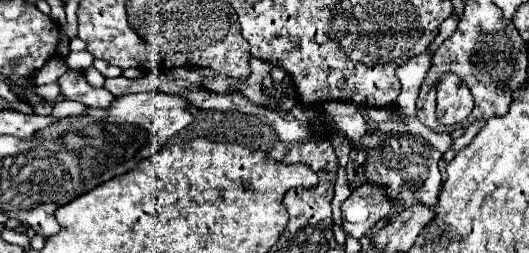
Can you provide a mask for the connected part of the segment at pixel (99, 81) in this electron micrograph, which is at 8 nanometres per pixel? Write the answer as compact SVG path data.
M90 66L84 71L84 75L88 83L95 88L102 88L104 86L105 78L93 66Z

